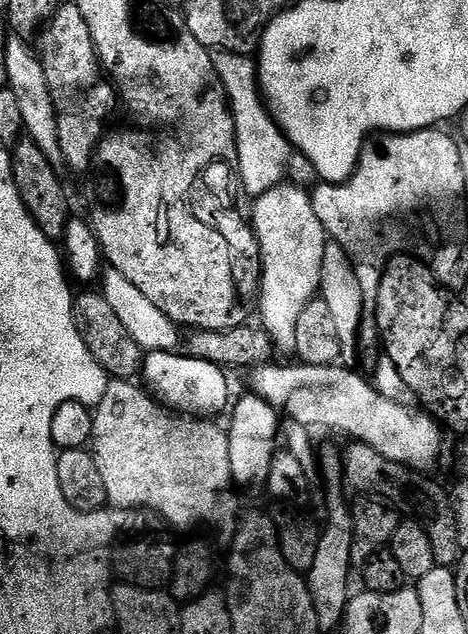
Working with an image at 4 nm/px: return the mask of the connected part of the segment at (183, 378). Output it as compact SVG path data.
M149 351L142 359L142 379L147 390L165 408L185 417L216 417L224 406L229 406L228 379L224 375L225 368L205 359L193 359L187 353Z

